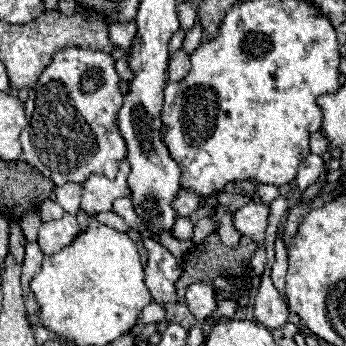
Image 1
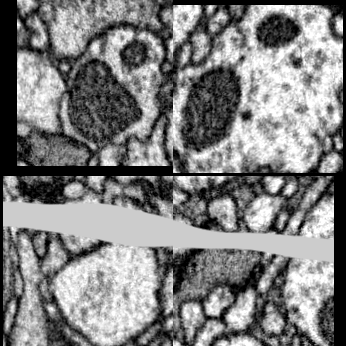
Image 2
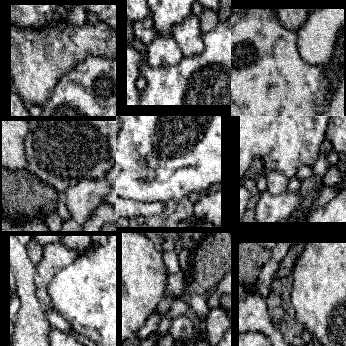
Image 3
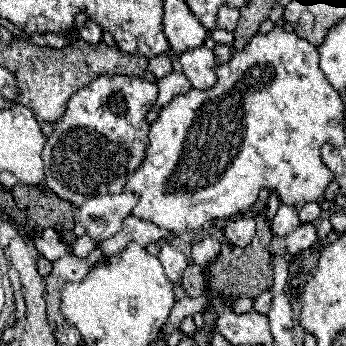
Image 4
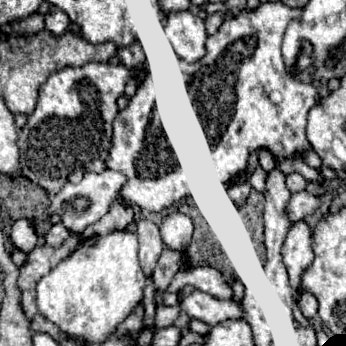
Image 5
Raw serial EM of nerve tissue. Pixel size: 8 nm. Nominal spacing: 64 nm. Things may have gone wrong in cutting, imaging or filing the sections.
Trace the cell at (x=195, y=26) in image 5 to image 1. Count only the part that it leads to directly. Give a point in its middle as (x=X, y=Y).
(x=179, y=64)

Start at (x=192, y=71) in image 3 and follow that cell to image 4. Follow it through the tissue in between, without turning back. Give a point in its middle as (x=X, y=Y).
(x=263, y=125)

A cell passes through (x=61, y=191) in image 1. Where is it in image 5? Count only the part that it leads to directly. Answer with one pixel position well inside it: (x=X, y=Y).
(x=83, y=204)

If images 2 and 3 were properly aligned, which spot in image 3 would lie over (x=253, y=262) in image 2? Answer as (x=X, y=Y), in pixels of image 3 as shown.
(x=260, y=265)

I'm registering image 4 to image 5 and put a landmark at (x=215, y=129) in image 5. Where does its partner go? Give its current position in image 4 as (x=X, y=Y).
(x=220, y=160)

